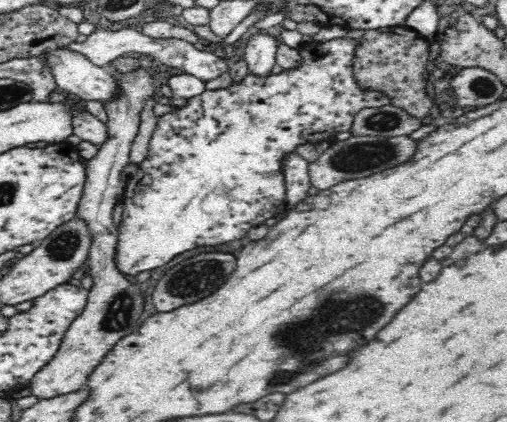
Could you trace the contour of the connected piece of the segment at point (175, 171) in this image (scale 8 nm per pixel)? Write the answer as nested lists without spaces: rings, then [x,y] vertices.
[[[341,37],[318,43],[314,40],[298,49],[300,60],[295,67],[290,69],[281,69],[277,73],[270,73],[268,76],[256,76],[254,72],[248,72],[238,83],[231,83],[226,89],[214,89],[209,87],[200,95],[188,99],[188,105],[177,108],[173,112],[161,115],[157,119],[157,126],[153,131],[153,136],[149,141],[147,149],[147,158],[138,165],[137,172],[127,178],[122,195],[123,212],[121,214],[121,224],[117,227],[119,231],[119,240],[117,245],[117,266],[122,274],[134,275],[142,271],[156,269],[168,261],[172,261],[176,255],[196,249],[196,247],[214,247],[220,243],[230,243],[236,239],[246,237],[248,229],[262,225],[264,223],[264,212],[278,213],[278,205],[285,202],[286,180],[283,172],[283,163],[288,156],[296,154],[296,147],[304,143],[320,143],[328,140],[332,133],[342,133],[342,131],[351,131],[354,123],[354,116],[361,109],[382,107],[390,105],[391,99],[382,92],[374,91],[361,87],[354,76],[353,59],[356,58],[357,47],[361,46],[360,39],[350,39],[350,37]]]

